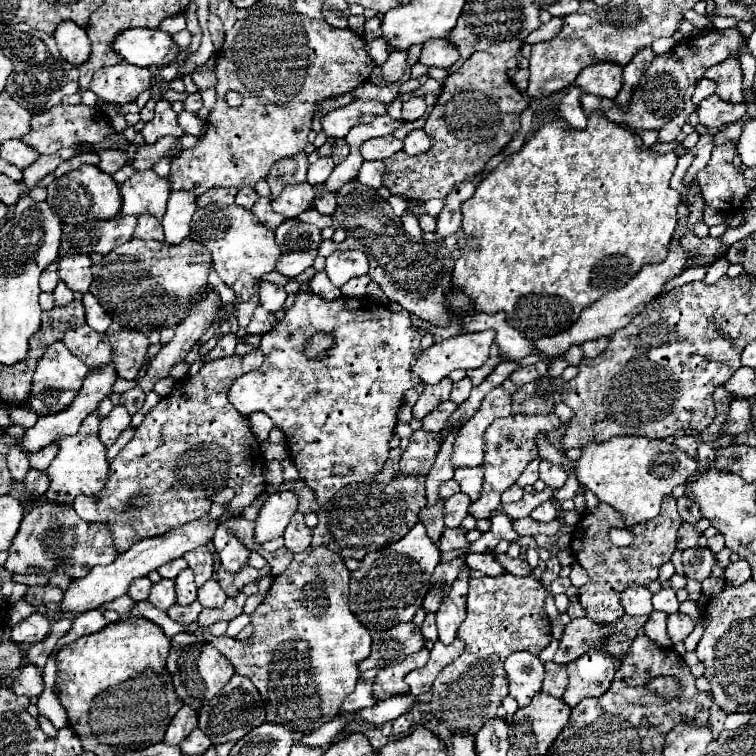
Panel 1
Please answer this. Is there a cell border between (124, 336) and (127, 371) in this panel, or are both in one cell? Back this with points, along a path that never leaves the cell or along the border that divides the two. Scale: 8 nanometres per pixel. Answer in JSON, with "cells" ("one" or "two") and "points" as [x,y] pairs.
{"cells":"one","points":[[124,372]]}

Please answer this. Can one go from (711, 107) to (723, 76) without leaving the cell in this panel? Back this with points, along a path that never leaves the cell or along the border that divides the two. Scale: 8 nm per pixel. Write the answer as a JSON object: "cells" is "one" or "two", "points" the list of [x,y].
{"cells":"two","points":[[715,94],[717,94],[721,99],[729,100],[730,102],[744,102]]}

